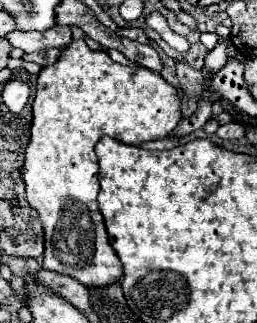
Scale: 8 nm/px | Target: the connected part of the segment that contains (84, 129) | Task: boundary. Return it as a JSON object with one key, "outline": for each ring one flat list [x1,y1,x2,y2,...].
{"outline":[[73,40,61,50,55,64,41,68,33,100,31,144,25,152,23,180,27,186,27,200,31,208,37,210,45,230,45,254,41,264,45,270,67,274,85,286,107,286,123,278,123,266,111,250,103,216,97,208,99,164,93,148,103,136,131,146,159,140,165,138,179,124,179,120,179,94,167,80,163,80,159,72,115,64,103,50,91,50,85,40]]}

